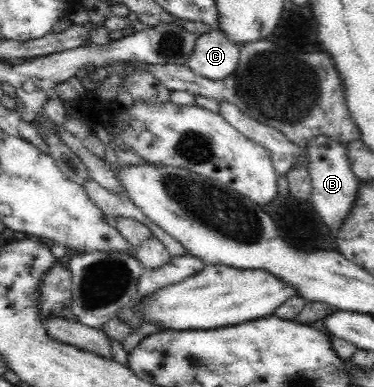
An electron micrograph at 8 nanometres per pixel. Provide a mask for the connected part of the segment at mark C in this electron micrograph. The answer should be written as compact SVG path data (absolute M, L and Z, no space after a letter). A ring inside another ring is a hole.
M220 28L201 34L187 65L197 74L211 81L229 77L240 58L240 47L229 40Z

